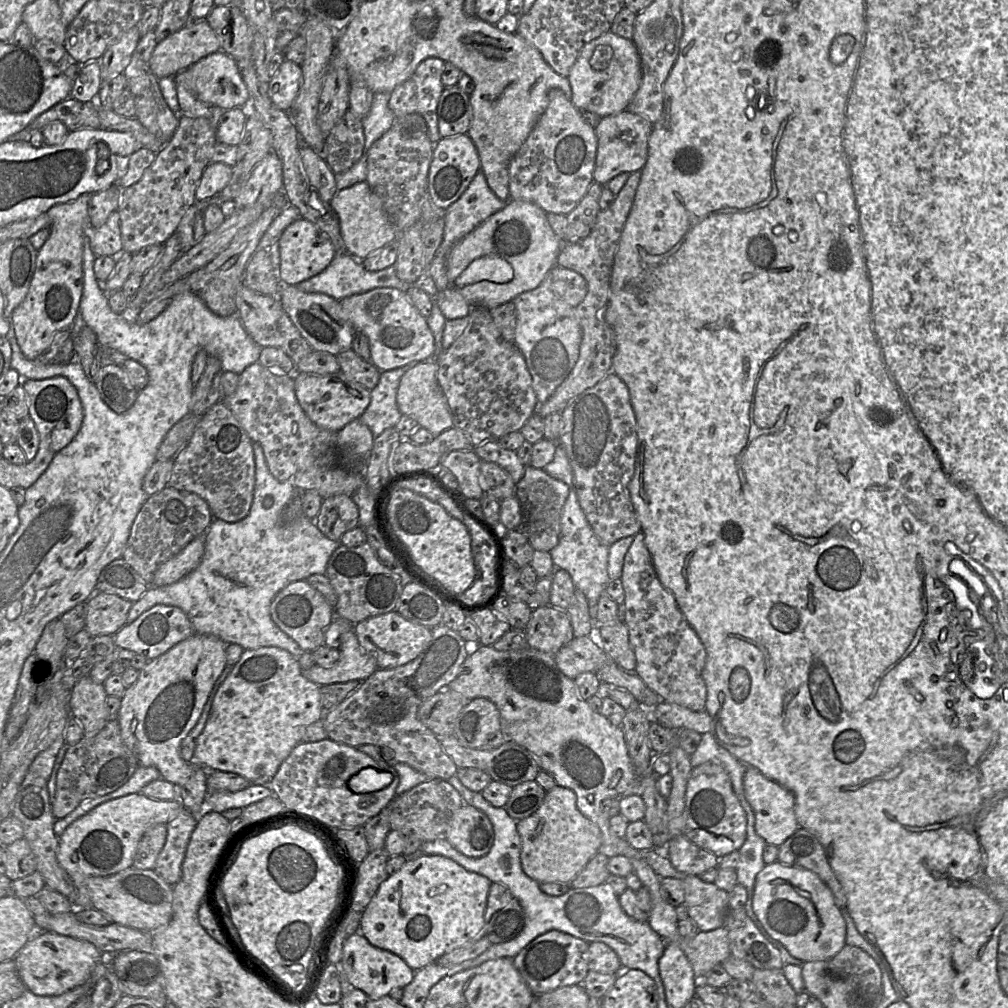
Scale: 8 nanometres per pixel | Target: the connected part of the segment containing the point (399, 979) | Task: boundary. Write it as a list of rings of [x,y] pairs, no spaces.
[[[352,934],[345,939],[338,966],[352,986],[363,991],[368,999],[378,999],[389,995],[394,988],[405,987],[412,981],[415,971],[401,957],[373,946],[360,934]]]

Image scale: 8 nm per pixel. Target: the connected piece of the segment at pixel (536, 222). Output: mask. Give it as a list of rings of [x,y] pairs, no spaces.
[[[509,200],[503,209],[496,212],[458,241],[451,249],[447,259],[447,276],[471,306],[493,309],[520,294],[536,289],[550,270],[557,265],[563,242],[553,231],[547,214],[538,205],[522,200]]]

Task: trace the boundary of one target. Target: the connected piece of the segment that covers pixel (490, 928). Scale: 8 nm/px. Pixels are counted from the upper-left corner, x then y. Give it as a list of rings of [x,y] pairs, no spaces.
[[[492,883],[485,913],[484,937],[491,944],[508,942],[519,935],[525,914],[519,900],[508,887]]]

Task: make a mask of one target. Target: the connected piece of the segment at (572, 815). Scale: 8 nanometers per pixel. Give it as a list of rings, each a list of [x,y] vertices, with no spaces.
[[[558,785],[546,793],[543,804],[535,813],[518,821],[517,831],[521,838],[523,870],[538,883],[570,883],[602,847],[600,829],[578,810],[575,792]]]

